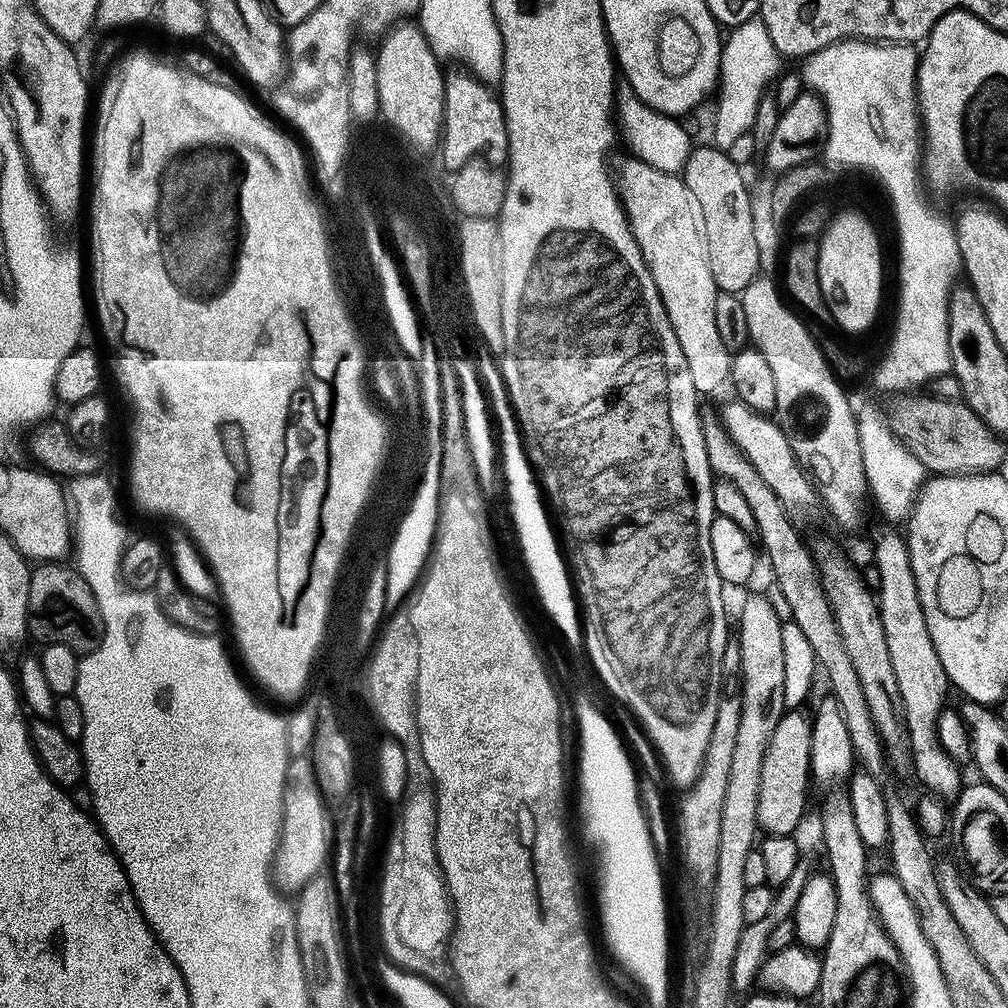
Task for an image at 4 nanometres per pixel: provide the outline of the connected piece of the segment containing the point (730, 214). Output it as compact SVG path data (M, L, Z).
M693 147L682 171L682 179L686 186L690 186L694 198L698 198L702 218L706 218L706 246L717 289L740 294L760 272L758 247L751 234L753 219L749 185L746 180L744 182L742 168L731 161L725 149L707 147Z

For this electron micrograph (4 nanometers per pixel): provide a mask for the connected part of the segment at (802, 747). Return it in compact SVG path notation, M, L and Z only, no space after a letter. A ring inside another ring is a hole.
M788 710L784 717L774 726L774 734L770 734L770 746L766 750L766 758L762 762L762 782L758 786L758 818L757 825L769 836L791 836L797 830L800 819L804 816L804 807L808 804L811 769L811 734L812 720L803 716L803 711Z

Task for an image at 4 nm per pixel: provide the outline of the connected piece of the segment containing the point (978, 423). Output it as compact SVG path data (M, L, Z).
M904 394L893 399L896 401L892 409L886 412L886 419L897 440L908 447L910 454L914 454L914 458L918 458L929 473L954 476L966 472L995 472L1001 467L999 464L1004 460L1004 444L1000 440L1003 439L990 431L986 422L982 422L982 418L978 418L978 414L974 414L967 404L959 399L939 400L936 396L916 395L920 394Z

